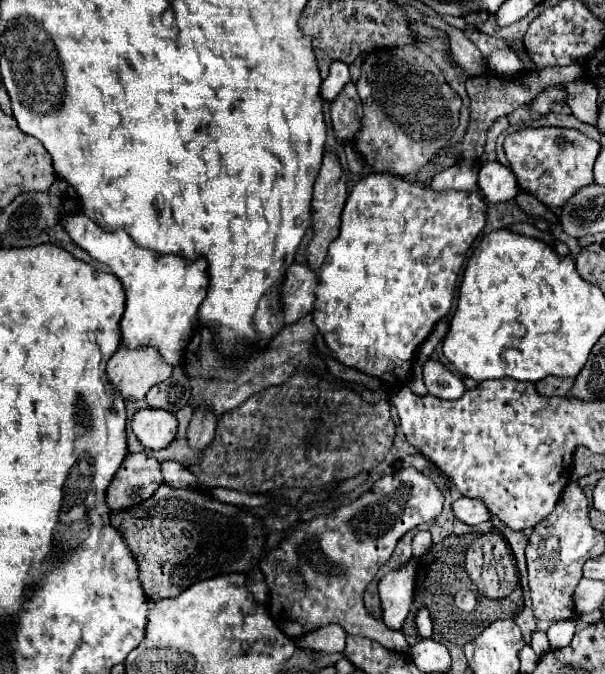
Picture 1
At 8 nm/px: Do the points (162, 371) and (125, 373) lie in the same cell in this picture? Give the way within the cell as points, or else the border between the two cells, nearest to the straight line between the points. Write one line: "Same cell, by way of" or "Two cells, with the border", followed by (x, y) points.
Same cell, by way of (143, 371)

